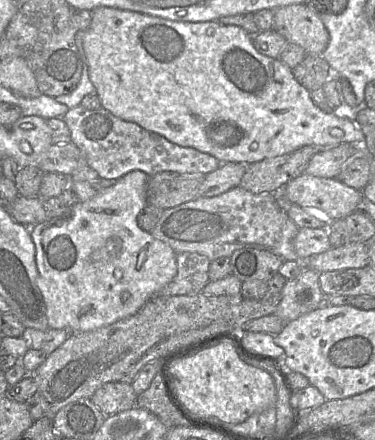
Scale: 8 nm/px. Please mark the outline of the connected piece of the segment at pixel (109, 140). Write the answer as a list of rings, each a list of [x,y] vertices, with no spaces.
[[[81,105],[69,108],[63,120],[69,127],[71,143],[80,149],[87,164],[104,179],[118,180],[134,170],[143,171],[149,176],[161,172],[209,174],[221,166],[214,156],[175,144],[136,123],[114,116],[103,107],[93,110]]]

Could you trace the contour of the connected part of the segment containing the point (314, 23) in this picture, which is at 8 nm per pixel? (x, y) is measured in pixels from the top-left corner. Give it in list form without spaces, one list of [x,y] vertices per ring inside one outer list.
[[[291,4],[274,10],[273,30],[287,42],[301,46],[307,54],[322,55],[329,42],[329,32],[320,14],[306,4]]]

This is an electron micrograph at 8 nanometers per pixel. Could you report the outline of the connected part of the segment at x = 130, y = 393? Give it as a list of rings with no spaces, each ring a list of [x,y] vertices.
[[[108,382],[100,386],[90,400],[109,416],[136,406],[137,396],[131,383]]]

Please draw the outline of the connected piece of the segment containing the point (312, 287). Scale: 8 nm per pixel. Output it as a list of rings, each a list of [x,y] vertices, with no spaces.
[[[304,266],[296,278],[288,279],[273,314],[288,323],[322,306],[326,297],[319,285],[319,274]]]

